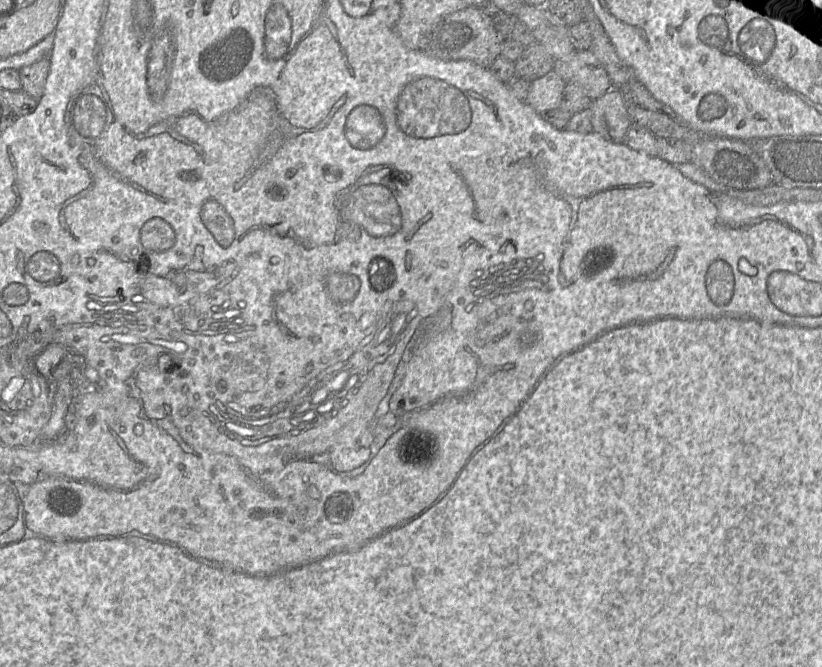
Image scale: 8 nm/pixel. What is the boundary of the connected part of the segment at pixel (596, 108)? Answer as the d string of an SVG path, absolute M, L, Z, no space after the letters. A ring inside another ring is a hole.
M613 87L592 101L593 131L608 141L624 143L628 129L633 124L628 114L624 97L618 87Z

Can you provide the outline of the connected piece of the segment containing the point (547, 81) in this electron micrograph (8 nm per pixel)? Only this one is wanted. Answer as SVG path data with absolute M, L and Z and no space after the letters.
M553 70L530 83L526 99L536 112L542 113L559 108L566 82Z

